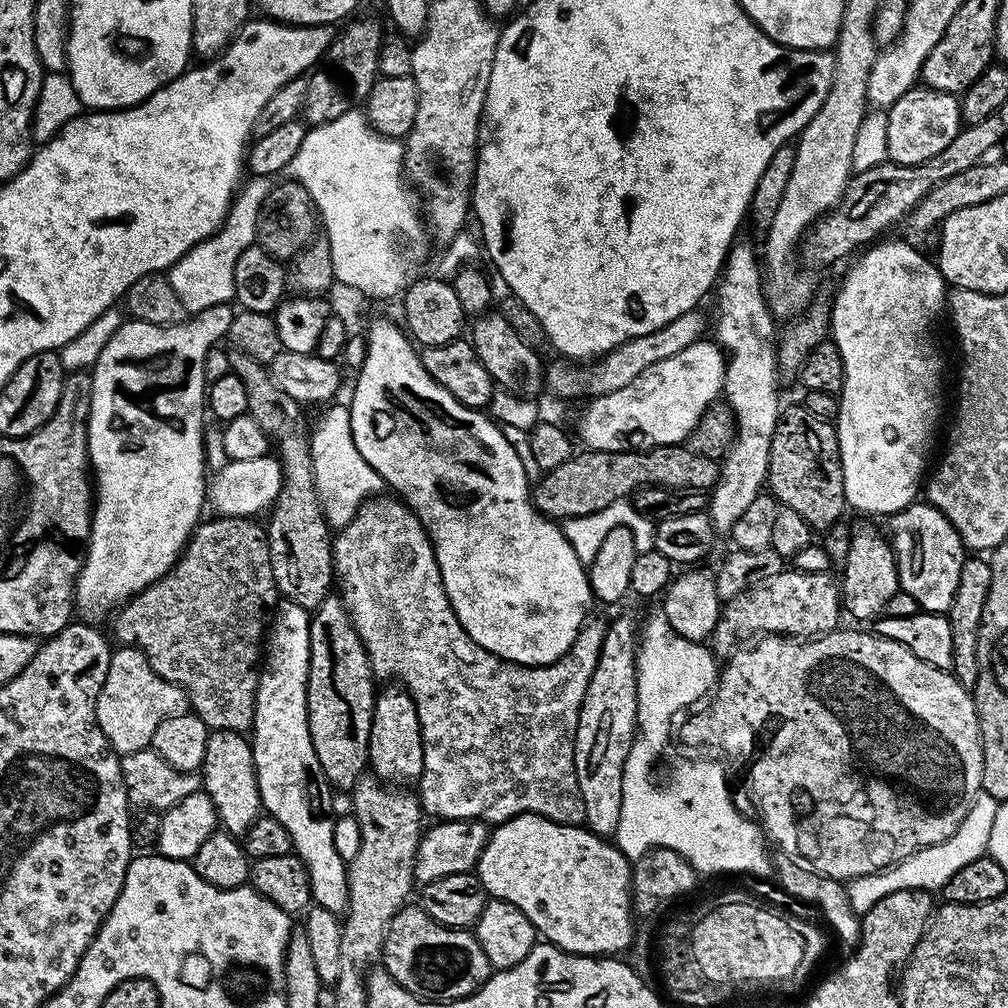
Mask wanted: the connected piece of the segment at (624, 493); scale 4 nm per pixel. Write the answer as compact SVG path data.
M667 444L666 446L658 446L657 448L645 448L643 450L633 450L631 452L593 452L591 450L581 451L579 454L573 454L569 460L562 462L562 466L558 466L554 470L543 473L539 478L540 481L535 481L534 487L531 489L530 495L532 497L532 503L536 505L537 510L544 516L548 517L549 520L555 520L557 522L563 522L568 519L578 518L580 515L594 514L596 511L604 511L611 504L615 503L616 500L623 500L631 497L633 493L639 491L640 488L645 488L648 485L660 488L668 489L701 489L711 490L716 487L716 481L720 478L720 464L715 459L710 457L704 457L702 454L695 453L694 450L688 448L684 444Z

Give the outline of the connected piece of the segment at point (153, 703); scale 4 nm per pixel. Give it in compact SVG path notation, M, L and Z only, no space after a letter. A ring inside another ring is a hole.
M120 646L113 651L110 670L106 670L106 682L96 699L96 725L117 754L149 747L154 730L158 730L163 720L189 711L189 708L184 691L154 674L150 662L137 648Z

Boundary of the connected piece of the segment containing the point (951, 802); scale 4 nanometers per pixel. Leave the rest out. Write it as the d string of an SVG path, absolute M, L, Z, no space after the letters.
M837 630L815 638L789 638L764 634L757 640L760 640L757 644L744 649L741 647L727 657L728 665L725 668L723 665L719 673L715 689L707 701L708 708L691 713L693 716L680 728L680 740L688 748L700 748L703 744L709 744L712 748L721 748L728 756L744 756L755 746L756 732L762 731L763 728L769 732L764 749L757 754L756 761L752 764L752 796L760 807L758 823L771 843L773 840L788 858L803 862L813 872L820 872L841 882L851 882L857 880L859 876L883 872L892 865L910 858L910 854L926 846L946 842L946 838L950 838L950 834L954 834L954 830L962 826L962 818L966 818L974 798L982 791L980 783L984 755L972 693L960 685L951 672L943 672L922 662L922 658L910 654L906 646L877 636L872 630L868 632Z

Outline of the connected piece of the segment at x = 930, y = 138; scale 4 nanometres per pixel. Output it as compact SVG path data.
M917 86L912 88L898 102L887 109L886 146L888 160L893 164L917 164L926 162L926 158L934 158L959 134L962 121L960 119L959 99L951 92L939 92L933 88Z

